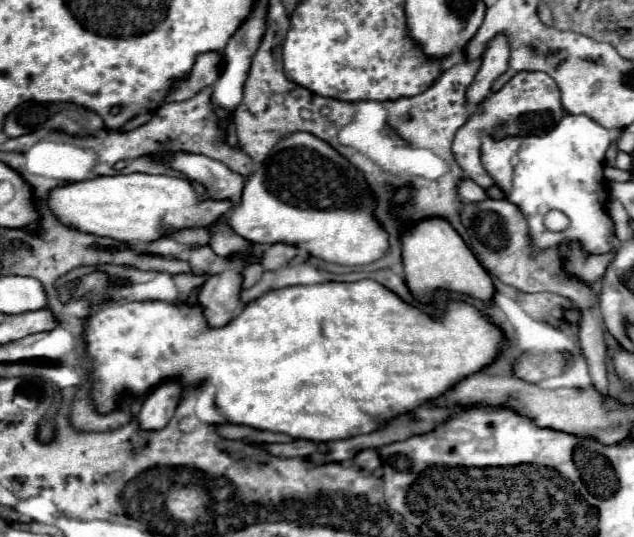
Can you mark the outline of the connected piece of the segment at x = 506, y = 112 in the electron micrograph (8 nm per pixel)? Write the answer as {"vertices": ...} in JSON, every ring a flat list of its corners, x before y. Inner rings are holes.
{"vertices":[[522,71,522,73,514,75,500,91,486,97,476,107,476,111,468,117,468,121,458,129,454,143,452,143,452,153,456,157,456,163,462,167,464,177,472,179,474,183,478,183,484,189,492,187,494,183,480,163,482,137,492,135,496,139,502,139,506,135,530,135,532,131,540,129,540,125,534,125,534,119,530,119,530,117,536,117,536,113,548,115,552,121,560,121,564,115,558,85,554,83,554,79,550,75,540,73,540,71]]}

